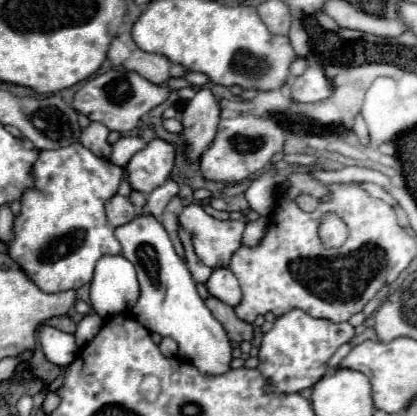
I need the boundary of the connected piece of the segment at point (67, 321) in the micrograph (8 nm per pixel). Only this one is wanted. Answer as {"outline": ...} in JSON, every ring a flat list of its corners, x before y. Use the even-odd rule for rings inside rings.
{"outline":[[66,315,64,317,52,317,52,319,46,321,46,325,52,325,56,329,60,329,60,331,76,331,74,321,70,317,66,317]]}

